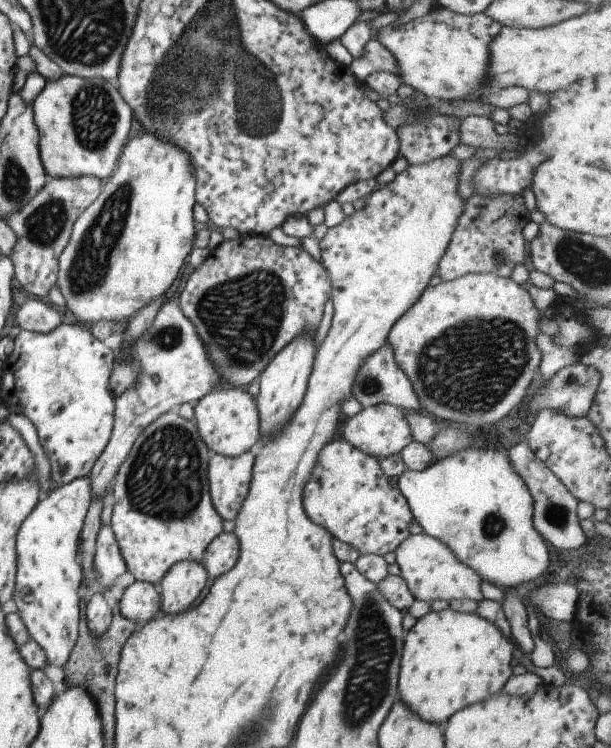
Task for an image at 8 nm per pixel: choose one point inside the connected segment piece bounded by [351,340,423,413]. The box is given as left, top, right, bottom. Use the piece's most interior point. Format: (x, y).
(378, 381)

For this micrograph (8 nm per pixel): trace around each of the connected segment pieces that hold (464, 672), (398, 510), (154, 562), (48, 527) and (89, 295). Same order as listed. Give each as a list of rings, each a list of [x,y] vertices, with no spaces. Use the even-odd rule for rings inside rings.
[[[451,608],[441,611],[429,610],[409,629],[403,639],[401,658],[399,658],[399,674],[397,677],[397,694],[413,714],[417,714],[423,722],[443,724],[455,712],[485,700],[501,690],[505,681],[511,676],[509,660],[513,650],[513,641],[505,638],[499,628],[491,622],[479,618],[476,613],[455,612]]]
[[[343,439],[333,440],[333,442],[327,442],[319,452],[317,452],[317,464],[311,468],[311,474],[309,475],[309,480],[307,484],[303,487],[303,492],[301,495],[301,504],[303,506],[303,510],[305,511],[305,516],[309,518],[309,520],[313,521],[313,524],[319,524],[327,530],[327,532],[332,536],[333,539],[340,540],[341,542],[345,542],[345,544],[349,544],[351,548],[355,548],[357,550],[358,555],[367,556],[367,554],[374,554],[375,556],[384,556],[389,552],[395,552],[395,548],[401,544],[401,541],[411,534],[409,532],[409,526],[412,519],[412,514],[410,513],[409,507],[407,506],[405,498],[401,492],[399,492],[399,488],[397,488],[397,482],[395,486],[391,486],[389,484],[389,476],[383,474],[383,471],[380,469],[379,464],[377,463],[377,459],[375,457],[369,456],[364,452],[361,452],[358,448],[351,446],[351,444],[347,444]]]
[[[177,410],[155,418],[133,442],[112,484],[110,527],[125,568],[136,581],[157,586],[175,562],[202,562],[209,543],[221,534],[223,520],[215,512],[208,492],[207,467],[213,455],[199,438],[194,418],[185,420]]]
[[[77,477],[71,482],[61,485],[54,490],[48,490],[37,501],[27,518],[23,519],[16,534],[16,565],[13,588],[13,602],[17,608],[17,614],[21,622],[27,628],[28,638],[37,644],[43,654],[45,654],[45,664],[53,668],[61,668],[67,662],[69,650],[73,648],[79,629],[79,598],[77,590],[81,579],[81,567],[78,563],[78,540],[79,532],[87,514],[88,500],[91,495],[89,478]]]
[[[143,132],[130,136],[121,148],[117,168],[104,180],[102,189],[73,222],[70,238],[59,254],[56,286],[67,314],[90,326],[99,320],[128,322],[151,300],[166,296],[175,287],[195,236],[192,208],[195,203],[195,176],[187,152],[157,136]]]

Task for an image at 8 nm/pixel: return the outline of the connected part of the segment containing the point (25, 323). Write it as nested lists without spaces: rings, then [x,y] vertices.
[[[42,299],[25,300],[19,308],[15,308],[15,322],[18,324],[17,330],[23,329],[37,334],[47,334],[63,324],[59,314]]]

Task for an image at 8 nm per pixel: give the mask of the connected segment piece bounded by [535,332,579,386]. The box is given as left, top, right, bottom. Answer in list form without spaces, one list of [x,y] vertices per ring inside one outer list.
[[[542,332],[537,334],[535,345],[541,352],[541,360],[539,360],[538,369],[542,386],[561,367],[579,361],[579,354],[576,355],[573,349],[554,345],[551,343],[549,336],[545,336]]]

